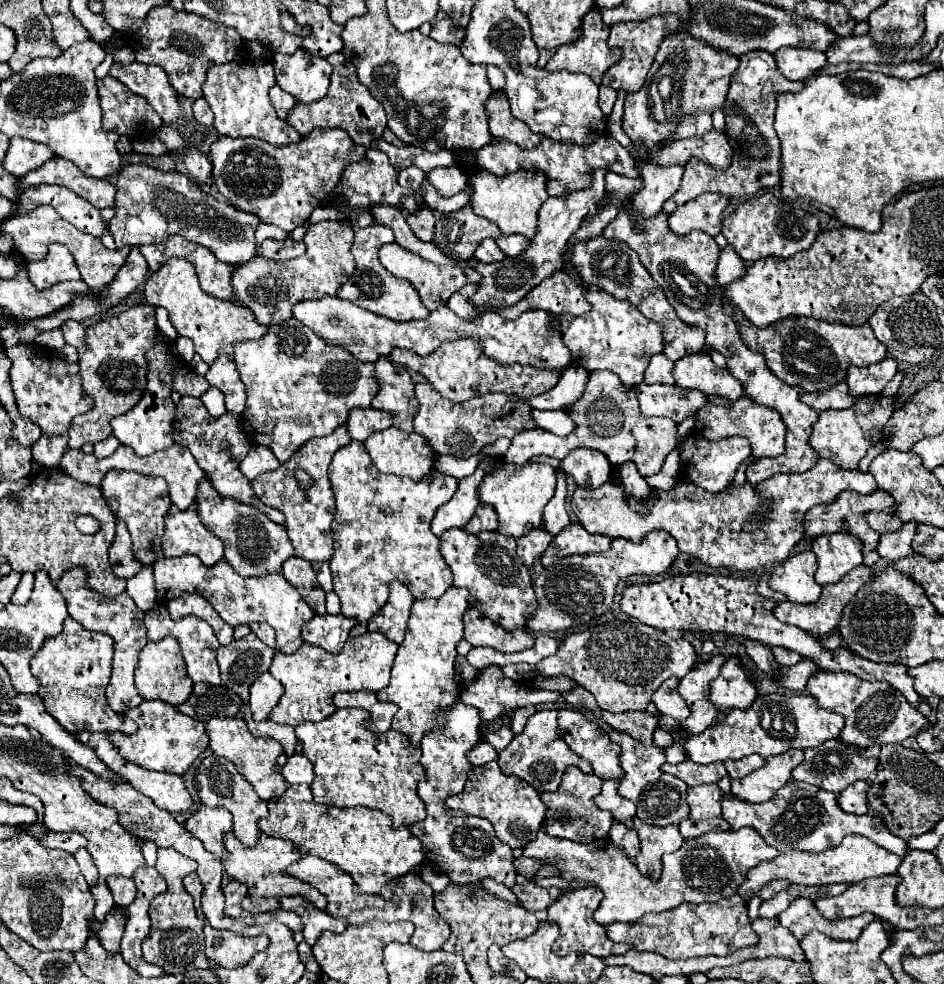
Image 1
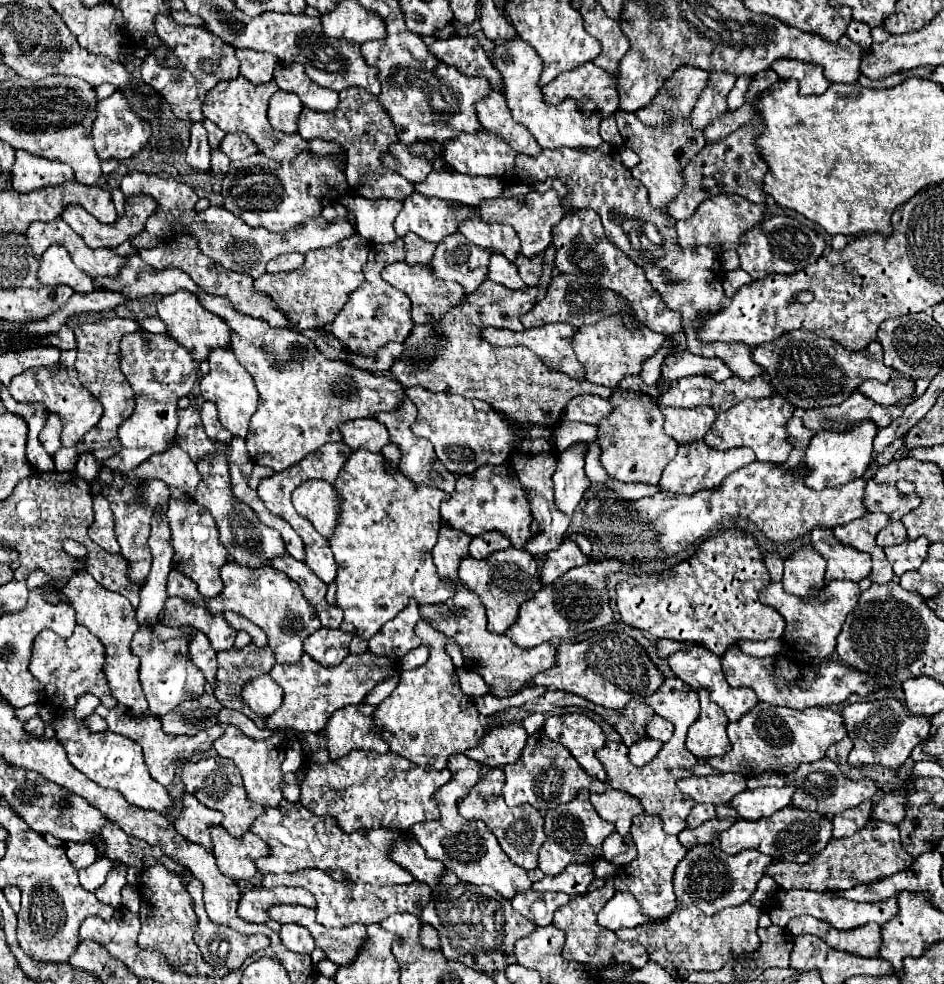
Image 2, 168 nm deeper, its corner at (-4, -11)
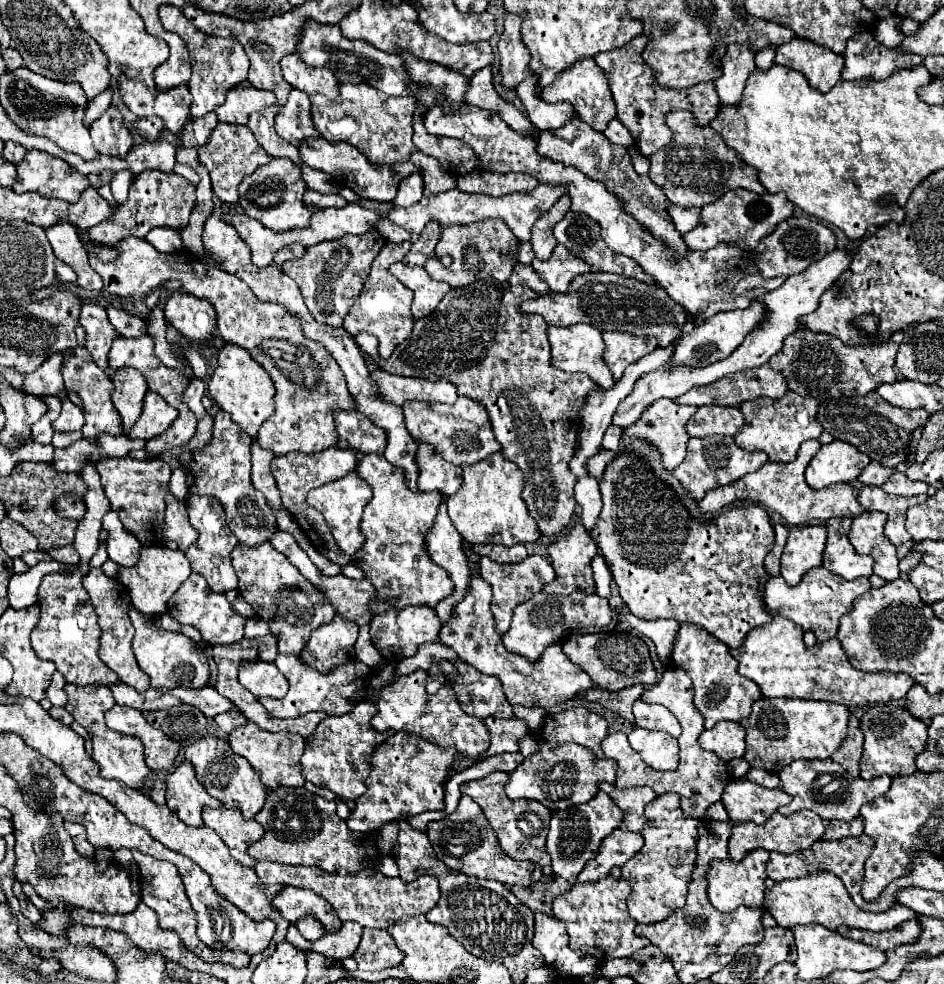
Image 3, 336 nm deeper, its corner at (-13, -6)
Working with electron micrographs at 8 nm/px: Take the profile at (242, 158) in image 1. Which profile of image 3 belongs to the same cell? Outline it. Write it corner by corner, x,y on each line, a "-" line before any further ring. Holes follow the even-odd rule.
272,158
268,166
260,166
256,174
250,174
248,178
244,178
244,182
240,182
238,204
244,208
244,212
250,218
260,220
266,228
272,228
276,232
292,230
292,228
308,228
314,208
302,200
308,186
304,186
300,174
302,174
300,166
288,162
288,158

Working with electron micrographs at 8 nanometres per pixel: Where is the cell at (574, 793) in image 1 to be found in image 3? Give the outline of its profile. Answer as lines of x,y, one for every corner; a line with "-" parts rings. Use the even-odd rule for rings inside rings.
598,792
590,802
572,806
568,810
558,810
552,814
550,820
550,832
548,832
548,842
546,842
546,852
552,858
552,870
556,876
574,880
582,866
598,854
600,842
614,832
624,820
624,814
620,808
608,798
608,794

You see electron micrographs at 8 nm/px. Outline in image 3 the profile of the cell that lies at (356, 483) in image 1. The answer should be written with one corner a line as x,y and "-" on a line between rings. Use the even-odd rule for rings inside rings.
382,454
364,456
356,472
374,492
360,522
360,532
366,542
352,556
352,564
364,572
376,590
376,596
370,602
372,614
416,604
434,608
440,598
448,598
448,594
452,594
452,580
448,578
448,572
442,570
442,566
436,566
426,552
426,534
434,524
440,502
444,502
444,494
440,494
440,490
428,494
410,490
404,470
392,466

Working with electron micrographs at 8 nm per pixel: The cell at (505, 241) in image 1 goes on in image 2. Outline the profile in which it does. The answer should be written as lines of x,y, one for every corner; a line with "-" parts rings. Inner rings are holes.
539,253
535,259
527,259
527,257
519,255
517,269
519,269
521,279
523,279
529,287
539,287
541,271
543,271
543,257
545,257
543,253

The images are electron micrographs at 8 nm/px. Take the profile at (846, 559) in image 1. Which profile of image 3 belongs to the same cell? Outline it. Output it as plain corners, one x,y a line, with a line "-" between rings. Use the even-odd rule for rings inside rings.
830,518
826,522
828,540
826,540
822,566
834,574
844,576
846,580
872,576
872,566
874,566
872,558
856,554
854,546
848,542
850,524
852,520
848,518

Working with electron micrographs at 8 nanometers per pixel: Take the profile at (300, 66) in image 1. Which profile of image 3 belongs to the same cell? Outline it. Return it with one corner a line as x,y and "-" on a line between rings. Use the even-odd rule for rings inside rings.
288,54
282,58
282,76
294,88
312,94
324,94
326,98
336,98
340,84
328,68
314,68
300,60
296,54

